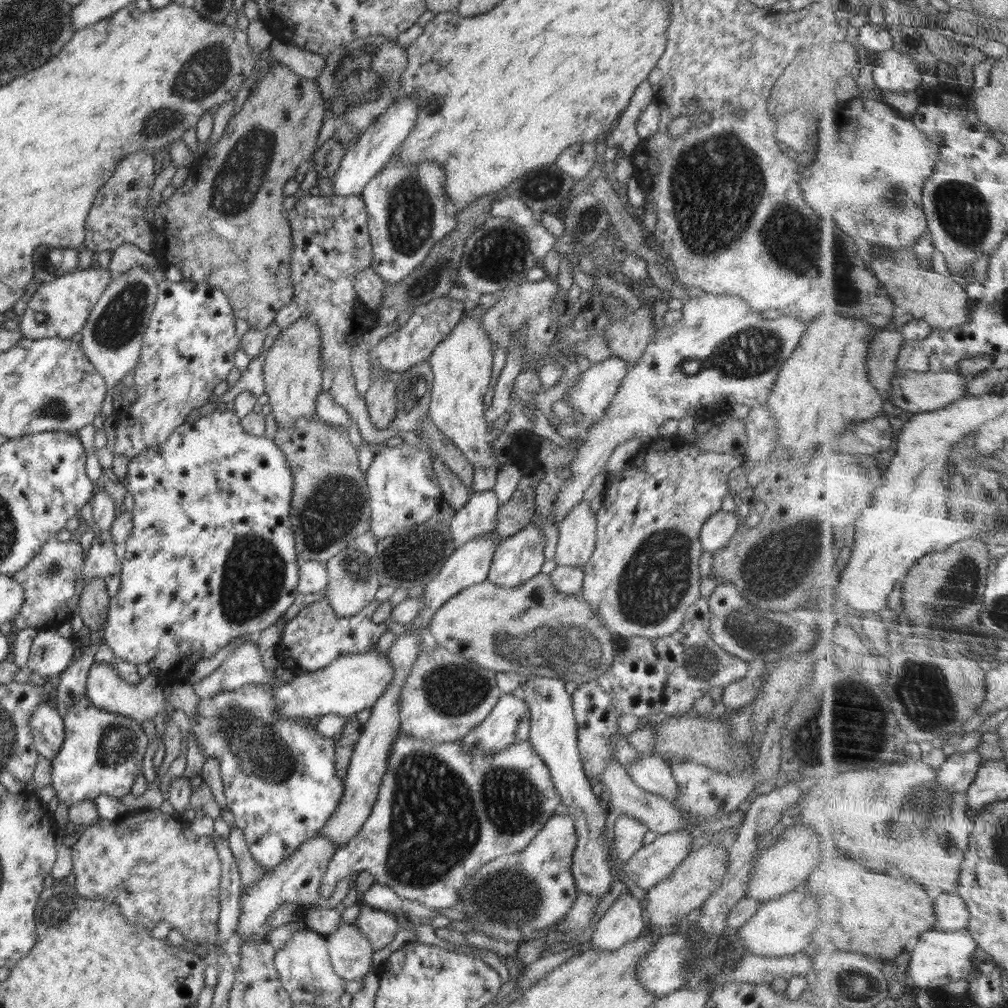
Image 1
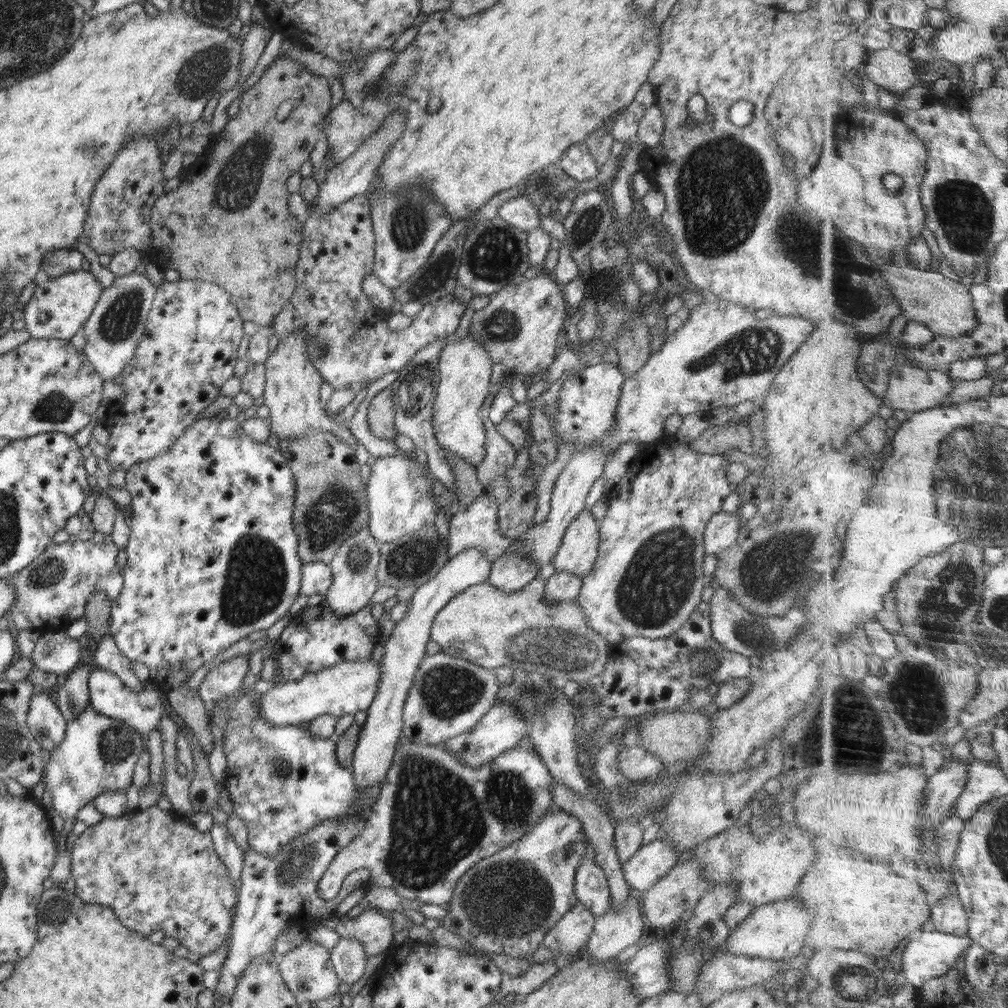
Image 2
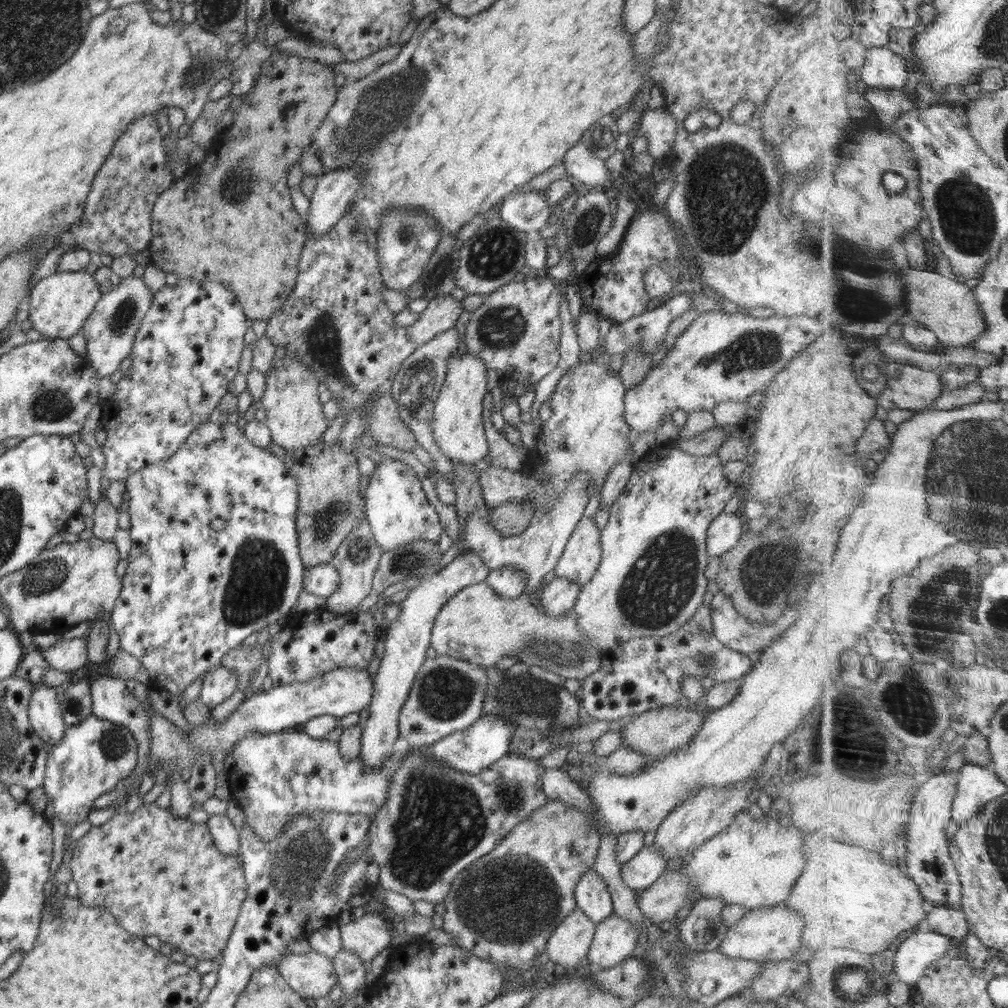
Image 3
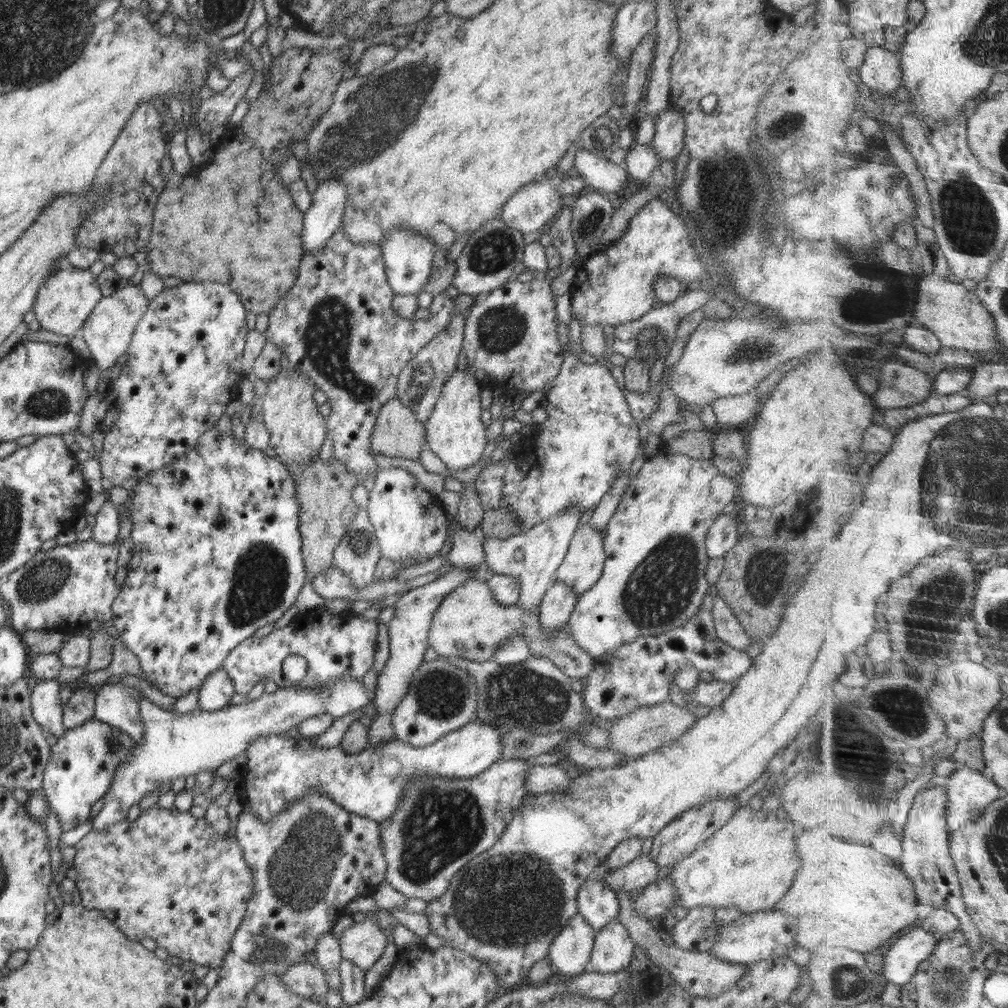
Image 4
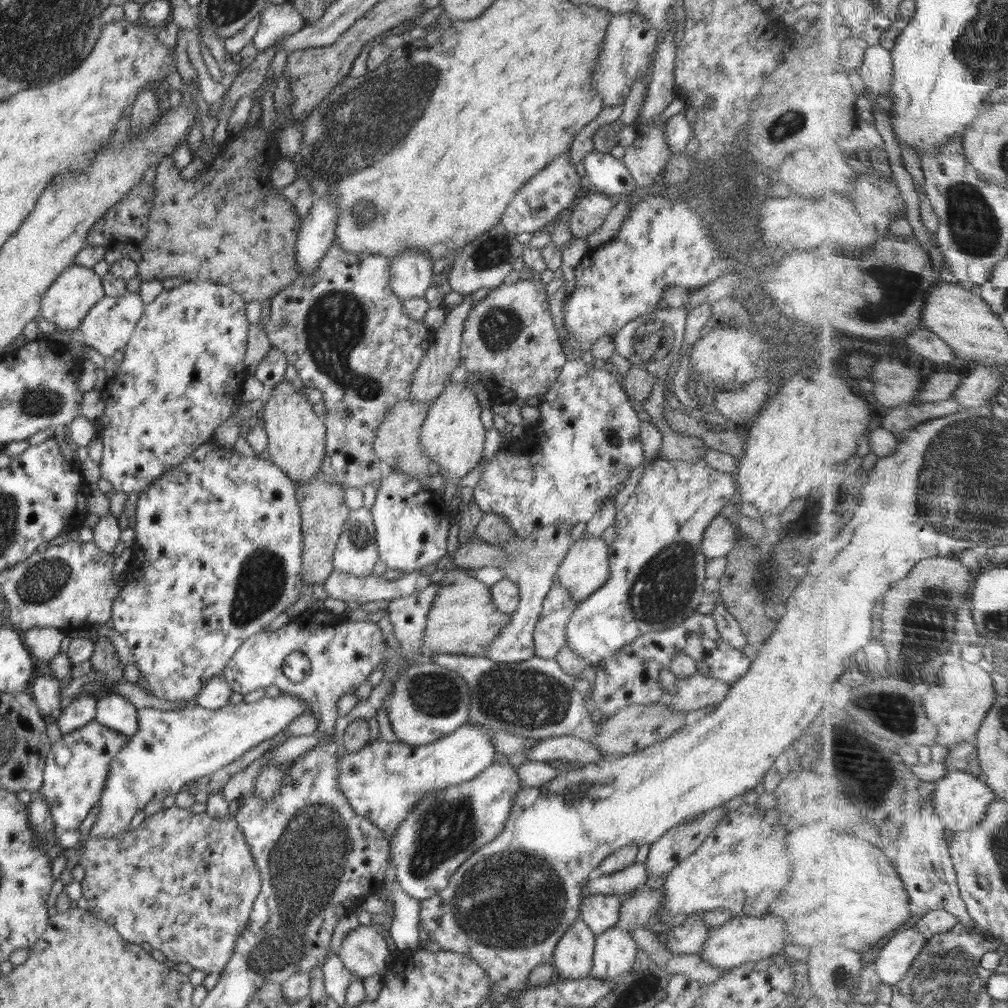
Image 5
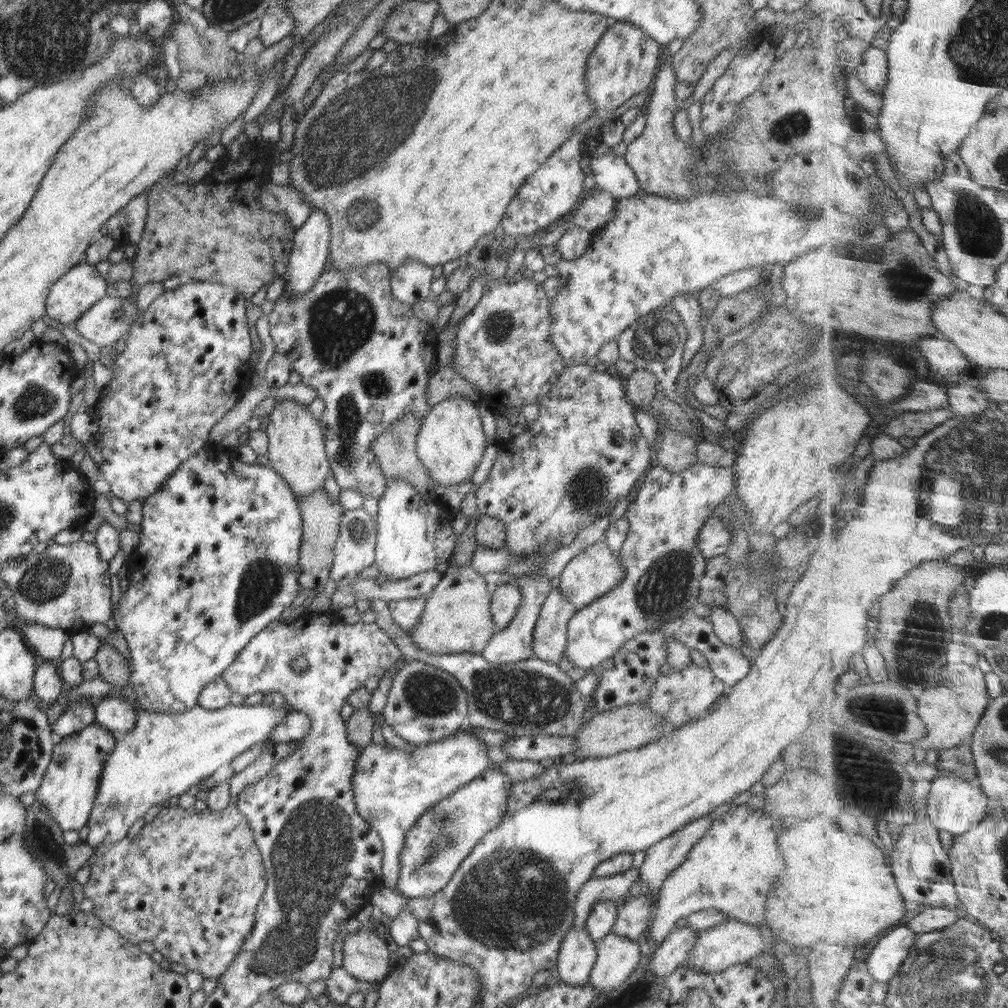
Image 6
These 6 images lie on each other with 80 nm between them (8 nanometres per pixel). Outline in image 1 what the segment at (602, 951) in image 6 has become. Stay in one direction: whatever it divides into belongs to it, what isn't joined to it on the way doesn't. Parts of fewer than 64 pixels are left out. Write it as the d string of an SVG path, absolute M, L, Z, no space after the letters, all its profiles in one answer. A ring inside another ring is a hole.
M631 893L620 895L596 924L588 946L613 951L638 938L646 929L644 908Z

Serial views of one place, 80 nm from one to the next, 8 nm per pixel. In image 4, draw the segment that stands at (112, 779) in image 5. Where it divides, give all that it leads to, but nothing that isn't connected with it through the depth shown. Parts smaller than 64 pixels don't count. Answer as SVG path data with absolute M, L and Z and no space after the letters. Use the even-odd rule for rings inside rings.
M337 678L329 685L320 687L286 687L283 684L272 694L263 693L257 700L247 700L242 704L228 704L218 711L194 710L191 713L178 714L167 712L150 702L146 697L138 700L140 718L144 733L142 743L136 743L132 753L126 757L124 763L120 763L114 771L114 778L110 790L103 796L103 806L99 811L93 813L90 821L93 829L105 830L114 826L116 822L127 818L127 812L133 804L138 804L142 797L149 792L164 794L170 790L169 782L178 777L196 776L198 772L206 770L213 773L222 764L237 759L246 752L246 747L256 740L268 738L268 736L285 735L294 726L298 727L300 722L320 714L328 713L333 718L346 716L358 709L362 709L369 702L366 687L361 679Z

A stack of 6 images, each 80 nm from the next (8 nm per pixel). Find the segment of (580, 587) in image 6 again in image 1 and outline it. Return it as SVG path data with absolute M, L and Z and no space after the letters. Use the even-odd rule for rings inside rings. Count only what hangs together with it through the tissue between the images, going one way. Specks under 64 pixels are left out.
M580 501L559 522L555 557L558 565L583 568L595 549L597 522L588 501Z

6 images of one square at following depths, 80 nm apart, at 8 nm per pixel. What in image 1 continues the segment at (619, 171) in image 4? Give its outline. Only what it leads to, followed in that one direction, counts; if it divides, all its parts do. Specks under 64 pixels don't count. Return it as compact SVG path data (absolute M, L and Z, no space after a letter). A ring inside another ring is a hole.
M593 143L570 145L558 155L555 165L576 180L584 178L592 170L596 158L595 147Z

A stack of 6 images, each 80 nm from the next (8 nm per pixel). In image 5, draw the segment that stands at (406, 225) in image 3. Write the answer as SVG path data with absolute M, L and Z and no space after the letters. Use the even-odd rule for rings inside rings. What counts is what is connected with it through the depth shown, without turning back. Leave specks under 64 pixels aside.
M402 250L390 260L390 287L400 300L422 298L432 286L433 262L420 250Z

